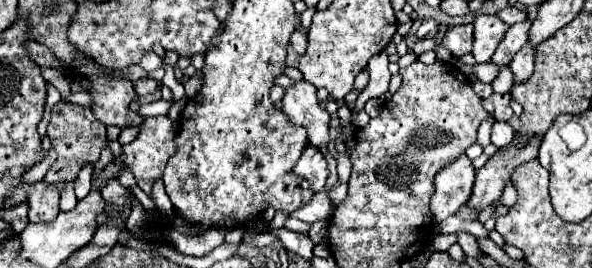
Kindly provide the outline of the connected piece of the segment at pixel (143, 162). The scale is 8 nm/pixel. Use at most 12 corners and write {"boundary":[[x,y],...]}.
{"boundary":[[169,115],[147,117],[123,161],[137,179],[163,177],[175,153]]}

